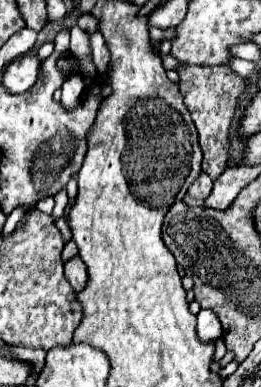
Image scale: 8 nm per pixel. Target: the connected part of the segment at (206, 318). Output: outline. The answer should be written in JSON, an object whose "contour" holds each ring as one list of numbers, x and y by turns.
{"contour":[[200,310,198,314,198,324,196,324,196,334,204,344,216,342,222,336,222,328,220,328,220,320,214,316,214,312,210,310]]}

